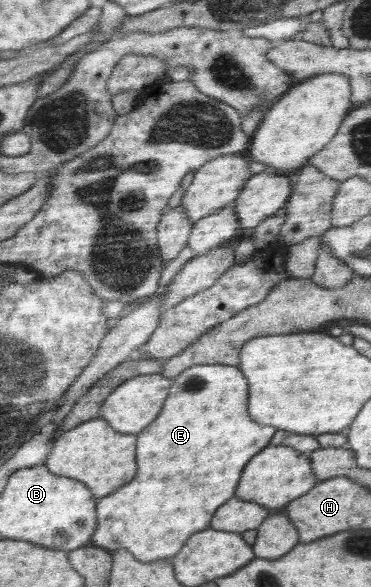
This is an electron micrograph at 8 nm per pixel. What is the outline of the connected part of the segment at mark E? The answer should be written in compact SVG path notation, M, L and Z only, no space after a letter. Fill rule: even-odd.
M202 364L196 365L183 371L179 376L172 379L172 386L168 398L166 398L162 410L158 413L155 420L144 430L137 434L136 442L136 464L137 472L134 478L124 484L114 493L97 501L96 516L98 517L98 528L92 534L89 544L94 544L96 547L106 549L113 552L118 549L126 549L130 554L134 555L136 560L142 562L154 562L160 558L170 558L174 554L180 552L180 548L184 546L184 542L194 534L200 532L204 528L208 528L214 512L218 506L222 506L226 500L230 500L234 496L236 484L240 480L240 472L244 470L244 466L248 464L248 460L252 456L256 456L263 448L270 445L270 440L277 430L272 426L260 426L256 424L250 416L248 416L248 399L249 399L249 384L244 377L244 374L237 368L237 365L222 365L215 364Z

